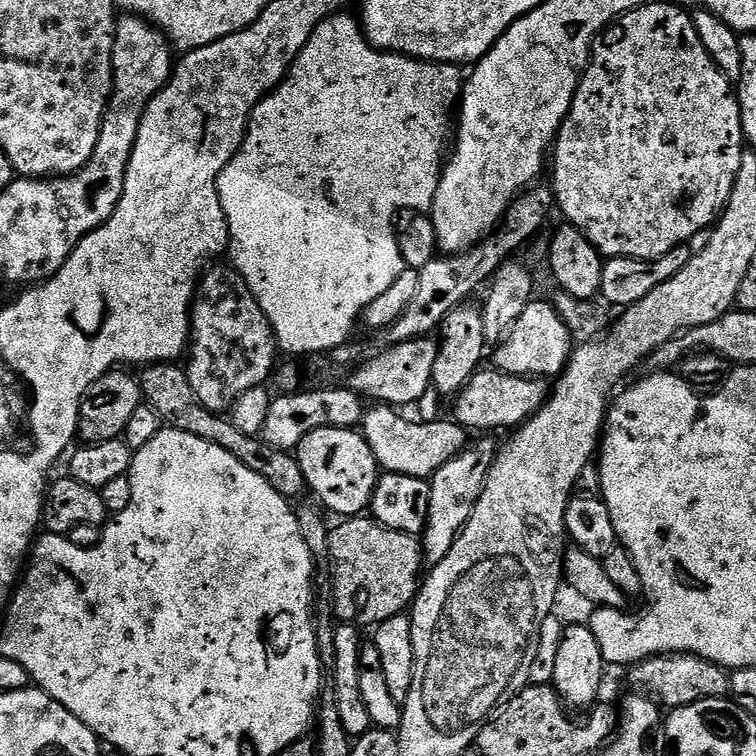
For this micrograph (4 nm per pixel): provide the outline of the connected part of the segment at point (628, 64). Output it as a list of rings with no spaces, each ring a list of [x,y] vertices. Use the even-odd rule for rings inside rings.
[[[646,2],[640,8],[633,8],[631,12],[624,13],[619,20],[609,24],[600,33],[593,47],[592,59],[588,61],[588,67],[580,78],[580,85],[572,100],[568,116],[556,133],[554,141],[556,203],[559,211],[564,211],[563,219],[576,228],[581,228],[588,236],[588,241],[599,250],[601,257],[629,256],[653,260],[674,250],[674,246],[689,243],[694,234],[698,234],[698,230],[712,228],[715,225],[720,219],[721,212],[728,205],[745,151],[746,137],[740,117],[740,102],[734,91],[733,81],[729,80],[727,74],[717,66],[712,55],[706,50],[696,29],[695,19],[672,4]]]

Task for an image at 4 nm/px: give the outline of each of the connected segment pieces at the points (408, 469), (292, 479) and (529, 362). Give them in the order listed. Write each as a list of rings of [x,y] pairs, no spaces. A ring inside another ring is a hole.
[[[372,406],[365,411],[362,421],[362,435],[370,446],[377,465],[384,472],[397,472],[431,478],[454,455],[452,440],[466,436],[466,430],[455,419],[428,420],[419,424],[416,420],[407,420],[399,416],[392,406]]]
[[[179,363],[149,364],[143,369],[143,372],[144,400],[150,406],[154,406],[154,410],[158,410],[165,425],[189,432],[198,438],[206,438],[206,442],[214,442],[222,446],[222,450],[234,454],[234,458],[250,466],[250,470],[260,472],[262,478],[266,478],[266,482],[270,482],[270,486],[274,486],[274,490],[278,490],[284,496],[295,498],[300,488],[305,487],[304,476],[300,472],[300,463],[291,451],[276,448],[273,444],[266,444],[260,436],[244,434],[242,430],[232,425],[227,415],[201,404],[190,386],[187,371]]]
[[[533,299],[522,310],[522,318],[514,322],[510,334],[501,344],[495,345],[495,367],[506,374],[515,376],[535,376],[537,378],[556,378],[568,367],[568,357],[572,355],[574,341],[566,322],[557,314],[547,299]]]

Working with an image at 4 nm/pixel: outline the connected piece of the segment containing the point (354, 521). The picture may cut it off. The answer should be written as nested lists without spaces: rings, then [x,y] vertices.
[[[364,514],[341,519],[339,523],[337,528],[329,531],[330,554],[337,571],[335,593],[338,621],[375,626],[386,622],[386,618],[407,613],[420,591],[422,573],[426,568],[421,541],[410,534],[390,530]]]

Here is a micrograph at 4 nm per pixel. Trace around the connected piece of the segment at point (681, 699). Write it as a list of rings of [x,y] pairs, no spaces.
[[[670,652],[667,656],[651,656],[640,664],[631,665],[632,680],[637,689],[655,698],[665,709],[690,706],[703,700],[723,700],[731,693],[729,673],[714,662],[689,652]]]

